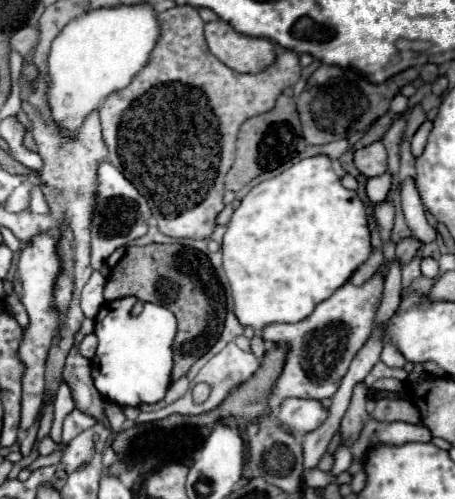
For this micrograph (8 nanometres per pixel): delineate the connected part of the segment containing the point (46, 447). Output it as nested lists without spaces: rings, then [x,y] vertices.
[[[46,437],[44,441],[40,441],[40,445],[38,445],[40,455],[50,455],[54,451],[64,451],[64,449],[66,449],[66,443],[56,443],[50,437]]]

